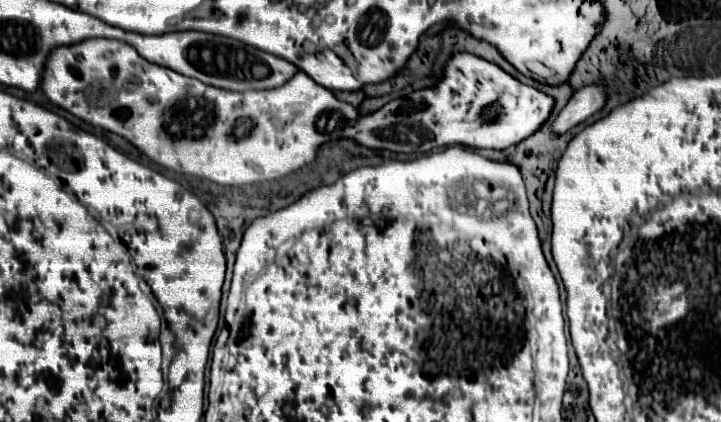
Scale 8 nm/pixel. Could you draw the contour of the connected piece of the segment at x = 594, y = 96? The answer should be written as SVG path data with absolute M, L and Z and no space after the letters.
M586 85L570 97L570 101L564 105L564 109L558 113L558 117L552 123L552 133L562 135L574 125L582 123L596 111L600 111L606 103L606 89L602 85Z

